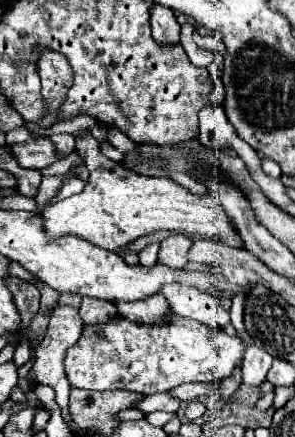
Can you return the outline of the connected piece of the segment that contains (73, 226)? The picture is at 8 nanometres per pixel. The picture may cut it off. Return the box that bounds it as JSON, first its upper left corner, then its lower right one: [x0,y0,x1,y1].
[42,132,242,250]

